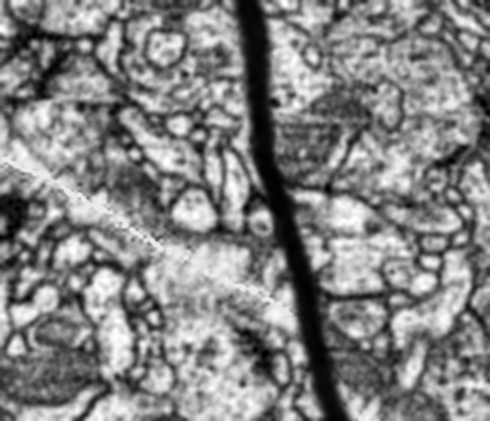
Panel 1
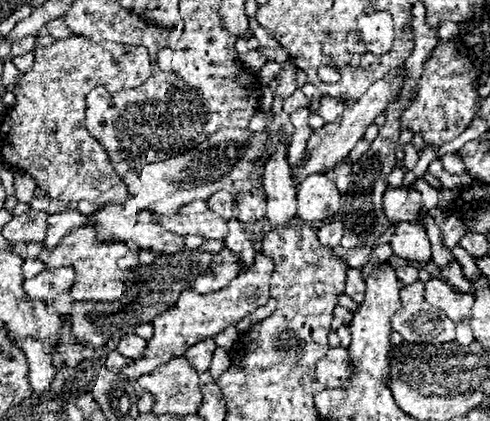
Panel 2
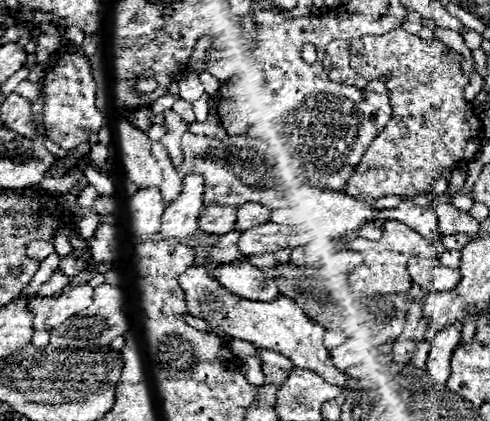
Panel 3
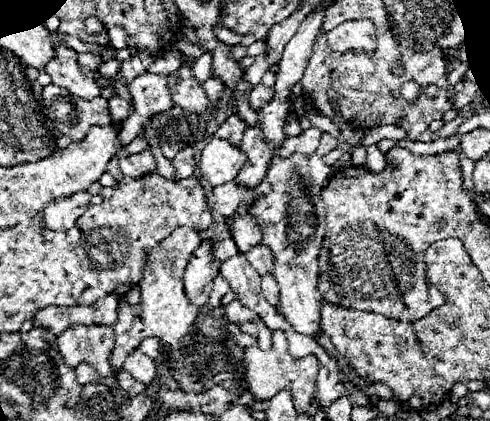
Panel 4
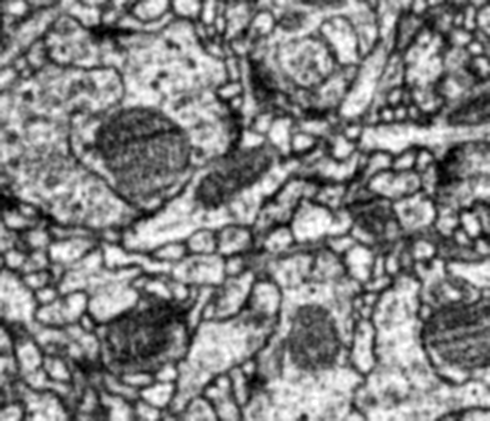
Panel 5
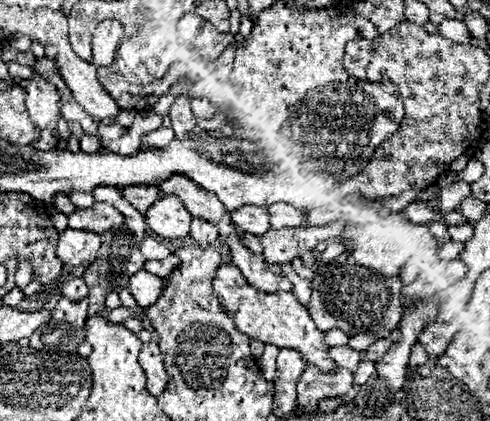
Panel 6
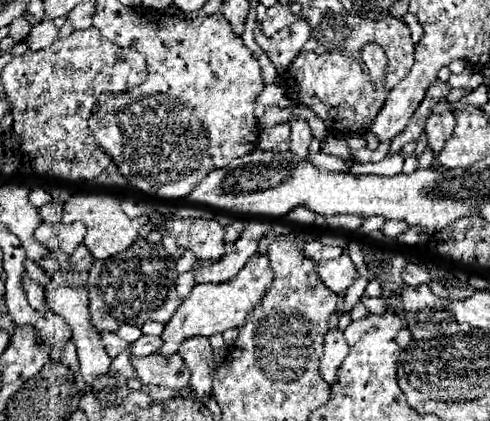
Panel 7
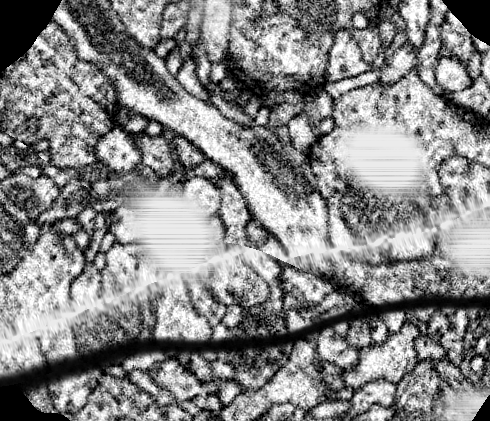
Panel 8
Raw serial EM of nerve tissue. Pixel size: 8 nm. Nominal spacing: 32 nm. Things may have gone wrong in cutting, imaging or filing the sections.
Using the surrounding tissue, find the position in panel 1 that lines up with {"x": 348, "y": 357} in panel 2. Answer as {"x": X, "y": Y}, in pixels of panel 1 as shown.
{"x": 139, "y": 365}

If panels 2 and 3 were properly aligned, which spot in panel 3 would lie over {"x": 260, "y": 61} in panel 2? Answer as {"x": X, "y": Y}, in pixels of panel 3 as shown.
{"x": 219, "y": 70}

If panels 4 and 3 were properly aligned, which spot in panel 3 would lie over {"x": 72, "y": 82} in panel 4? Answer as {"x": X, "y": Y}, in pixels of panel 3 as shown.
{"x": 60, "y": 313}

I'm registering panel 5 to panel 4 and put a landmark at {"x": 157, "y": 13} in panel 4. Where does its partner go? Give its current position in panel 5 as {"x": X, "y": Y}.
{"x": 477, "y": 163}

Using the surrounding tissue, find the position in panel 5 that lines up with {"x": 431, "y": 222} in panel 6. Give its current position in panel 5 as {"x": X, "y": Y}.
{"x": 63, "y": 261}

